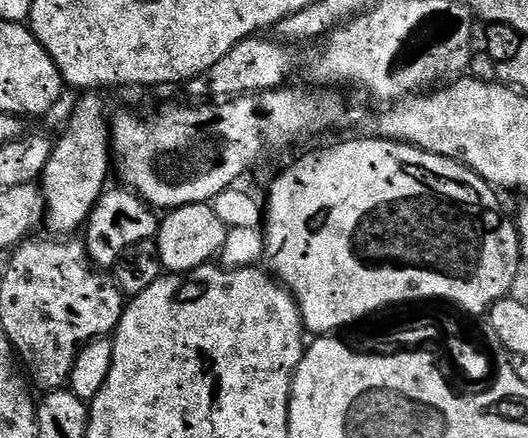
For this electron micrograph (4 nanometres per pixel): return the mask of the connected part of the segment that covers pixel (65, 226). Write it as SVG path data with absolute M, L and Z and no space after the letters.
M87 91L75 105L75 113L84 117L83 122L75 121L71 130L54 144L51 158L41 178L42 200L45 202L45 222L55 235L75 235L84 228L87 218L105 192L107 181L107 157L109 161L109 129L105 122L107 105L100 94Z

